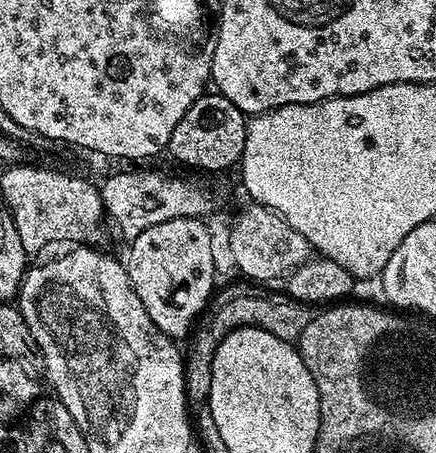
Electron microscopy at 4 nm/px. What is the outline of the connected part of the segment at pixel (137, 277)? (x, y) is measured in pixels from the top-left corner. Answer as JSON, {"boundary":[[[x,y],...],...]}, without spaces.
{"boundary":[[[172,218],[172,222],[160,222],[156,226],[148,226],[144,234],[129,241],[130,248],[124,255],[126,273],[136,290],[136,298],[144,302],[144,310],[148,310],[148,318],[165,336],[178,342],[191,335],[192,329],[199,323],[202,311],[210,300],[210,291],[214,288],[214,240],[205,228],[201,219]]]}

